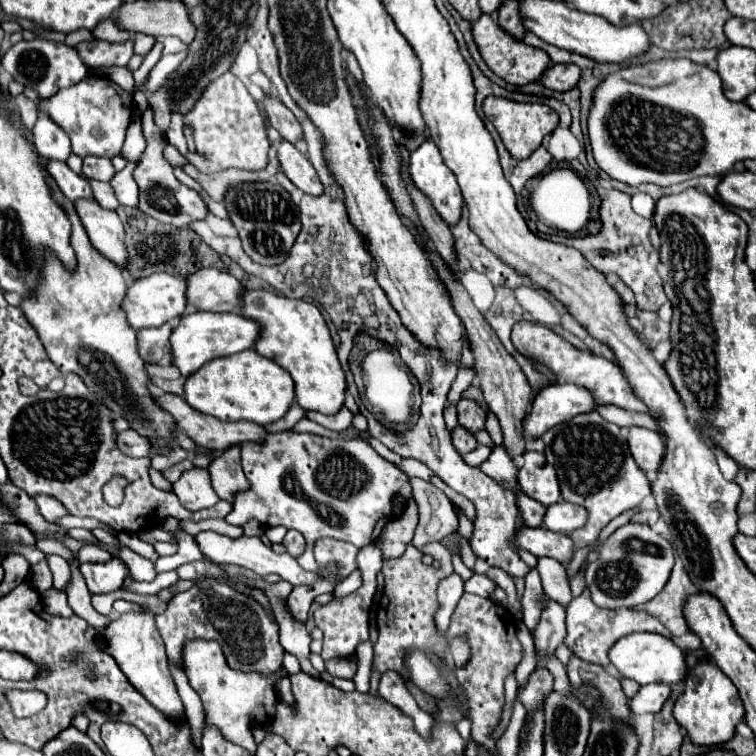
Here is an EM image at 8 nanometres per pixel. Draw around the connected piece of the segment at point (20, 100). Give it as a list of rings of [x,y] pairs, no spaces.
[[[17,95],[13,99],[13,103],[15,103],[17,111],[19,111],[19,117],[21,117],[23,125],[31,131],[33,125],[35,125],[35,121],[37,121],[37,103],[29,101],[25,95]]]

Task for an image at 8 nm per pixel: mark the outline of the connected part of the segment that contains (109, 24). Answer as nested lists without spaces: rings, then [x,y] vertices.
[[[108,19],[100,22],[92,34],[96,39],[109,41],[111,43],[123,43],[130,39],[130,33],[125,30],[121,30],[115,19]]]

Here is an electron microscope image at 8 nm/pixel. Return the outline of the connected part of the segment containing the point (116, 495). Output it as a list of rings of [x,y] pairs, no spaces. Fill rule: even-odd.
[[[115,475],[111,477],[105,487],[103,487],[103,495],[107,503],[121,503],[123,501],[123,491],[128,485],[127,479],[123,475]]]

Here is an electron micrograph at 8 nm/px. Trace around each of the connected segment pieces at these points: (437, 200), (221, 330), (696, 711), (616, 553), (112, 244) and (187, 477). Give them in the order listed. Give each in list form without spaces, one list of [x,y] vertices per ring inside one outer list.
[[[429,137],[411,153],[411,179],[433,201],[443,221],[449,225],[457,223],[457,209],[463,207],[461,189],[453,171],[443,163],[437,145]]]
[[[195,311],[183,317],[181,323],[171,333],[171,361],[181,371],[181,375],[187,377],[211,359],[251,349],[257,335],[259,335],[259,325],[251,319],[245,319],[243,315]]]
[[[707,657],[699,659],[695,667],[689,669],[685,679],[685,691],[677,697],[673,707],[673,717],[687,731],[689,739],[697,745],[721,745],[727,743],[733,733],[737,721],[743,717],[743,703],[735,685],[727,679],[727,675],[713,665]]]
[[[627,523],[619,527],[601,547],[599,559],[589,563],[585,571],[587,589],[591,591],[591,599],[599,607],[621,609],[621,607],[637,607],[649,599],[653,599],[663,585],[667,583],[673,569],[675,549],[671,541],[663,535],[653,533],[647,525]]]
[[[95,199],[77,201],[75,209],[93,247],[111,261],[115,261],[119,267],[123,267],[127,261],[127,251],[123,245],[123,225],[119,221],[117,211],[103,209]]]
[[[193,467],[189,471],[183,471],[179,481],[173,483],[173,491],[177,493],[183,507],[189,511],[199,511],[213,507],[219,501],[219,495],[215,493],[211,485],[211,475],[207,469]]]

